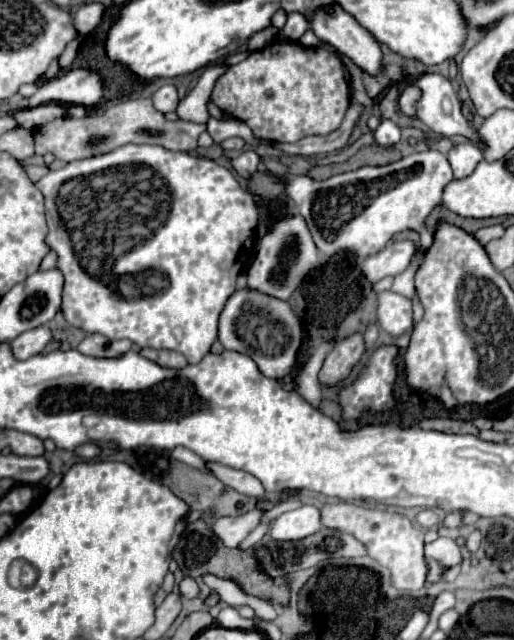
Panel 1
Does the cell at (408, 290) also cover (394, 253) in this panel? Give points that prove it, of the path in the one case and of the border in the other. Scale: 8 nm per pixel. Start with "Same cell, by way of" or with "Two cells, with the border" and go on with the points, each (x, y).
Two cells, with the border (392, 279), (407, 269), (407, 266), (412, 262), (418, 250)

